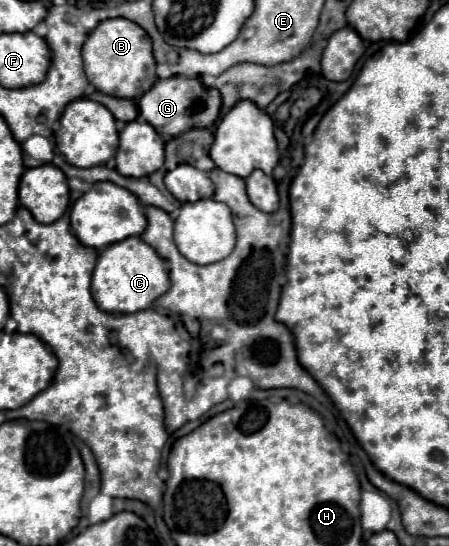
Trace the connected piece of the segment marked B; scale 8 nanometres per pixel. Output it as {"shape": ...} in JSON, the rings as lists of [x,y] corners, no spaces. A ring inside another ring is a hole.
{"shape":[[[123,17],[105,19],[89,33],[83,45],[83,61],[89,83],[93,83],[97,91],[113,97],[139,99],[157,81],[151,37],[137,23]]]}

